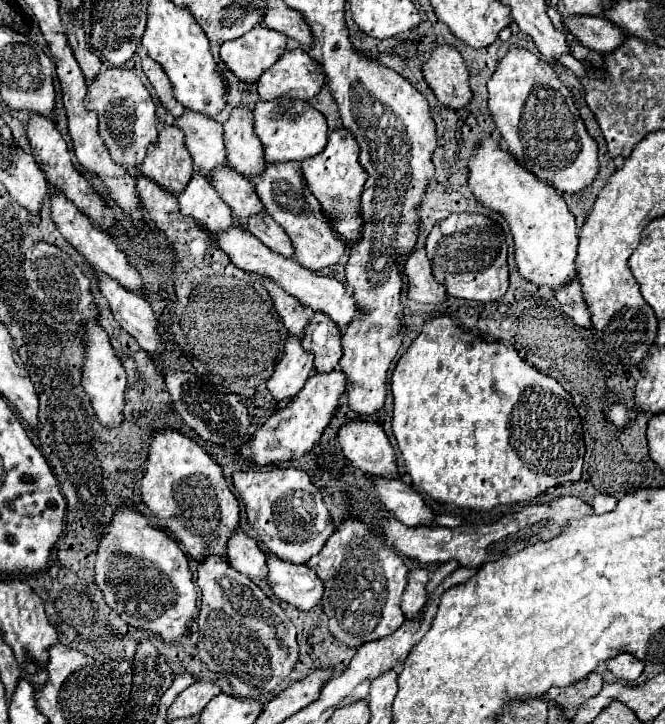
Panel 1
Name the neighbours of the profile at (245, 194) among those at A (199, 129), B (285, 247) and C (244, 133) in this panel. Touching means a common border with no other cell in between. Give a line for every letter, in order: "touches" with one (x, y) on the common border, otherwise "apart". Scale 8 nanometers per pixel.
A: touches (217, 167)
B: touches (253, 215)
C: touches (238, 172)

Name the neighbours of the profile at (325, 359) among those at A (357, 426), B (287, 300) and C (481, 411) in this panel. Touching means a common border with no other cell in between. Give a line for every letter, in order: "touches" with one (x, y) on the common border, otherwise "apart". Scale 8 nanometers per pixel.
A: apart
B: touches (305, 327)
C: apart

